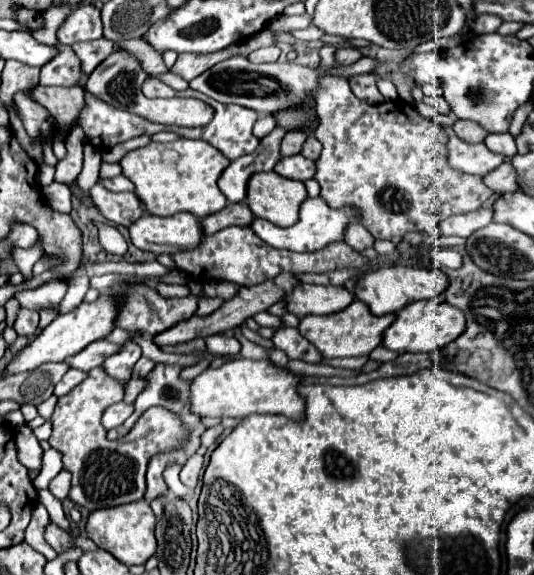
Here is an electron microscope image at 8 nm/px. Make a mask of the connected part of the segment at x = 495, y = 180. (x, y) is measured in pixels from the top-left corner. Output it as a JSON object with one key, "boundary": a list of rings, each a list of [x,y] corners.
{"boundary":[[[504,162],[500,164],[496,170],[492,170],[490,174],[486,174],[482,178],[486,182],[486,186],[498,194],[504,194],[504,192],[514,192],[518,190],[518,184],[516,184],[516,172],[512,168],[510,162]]]}

